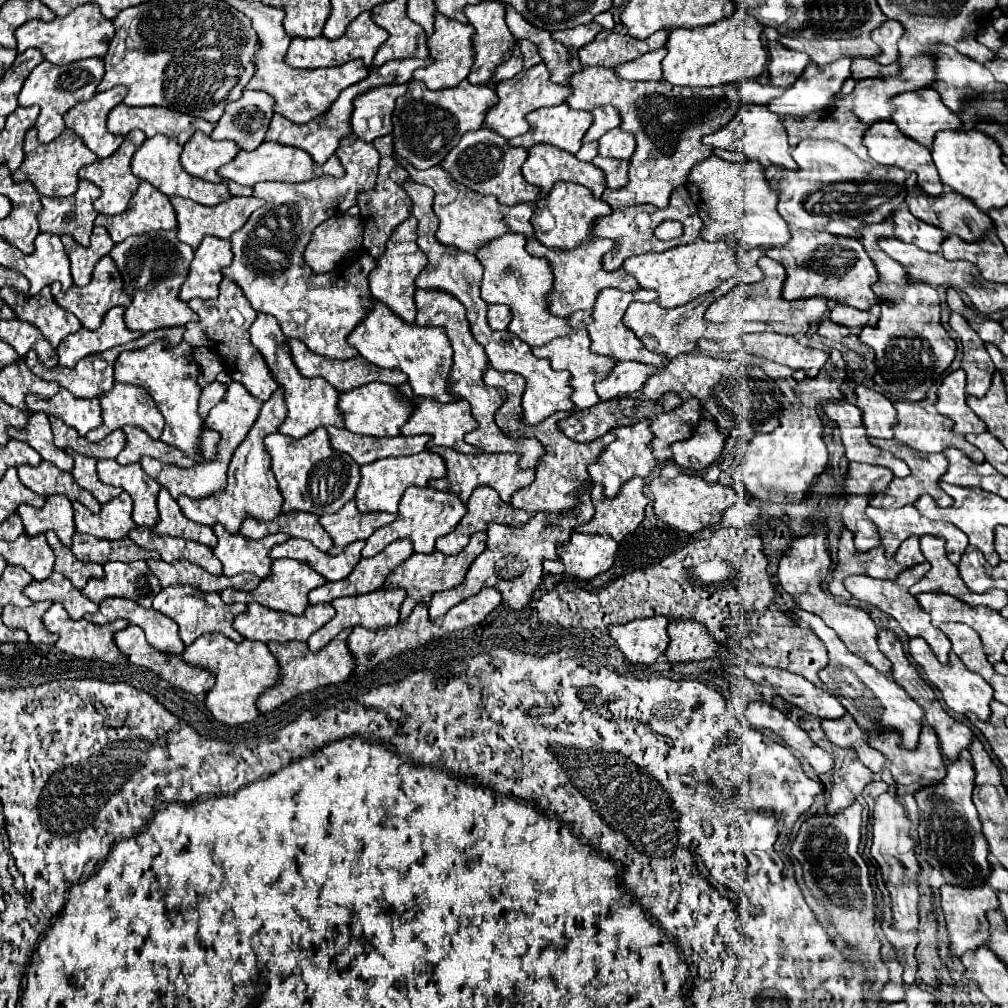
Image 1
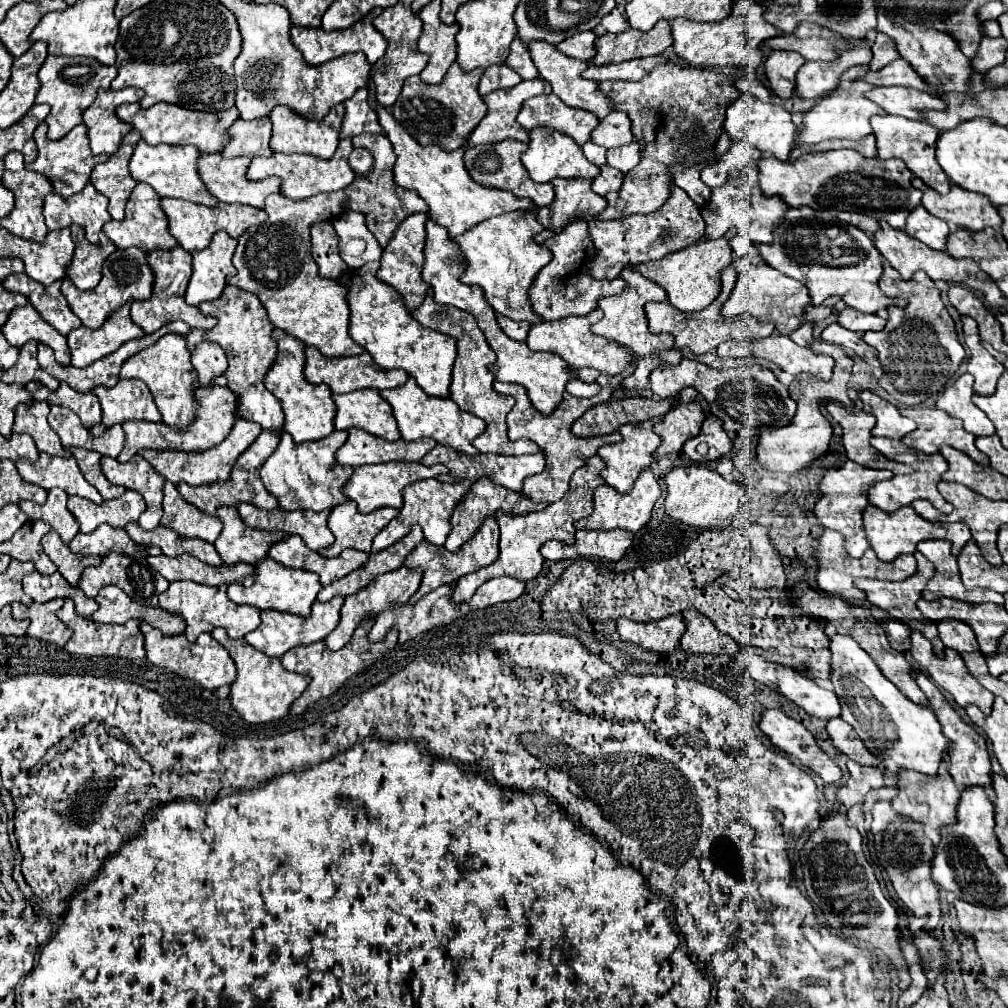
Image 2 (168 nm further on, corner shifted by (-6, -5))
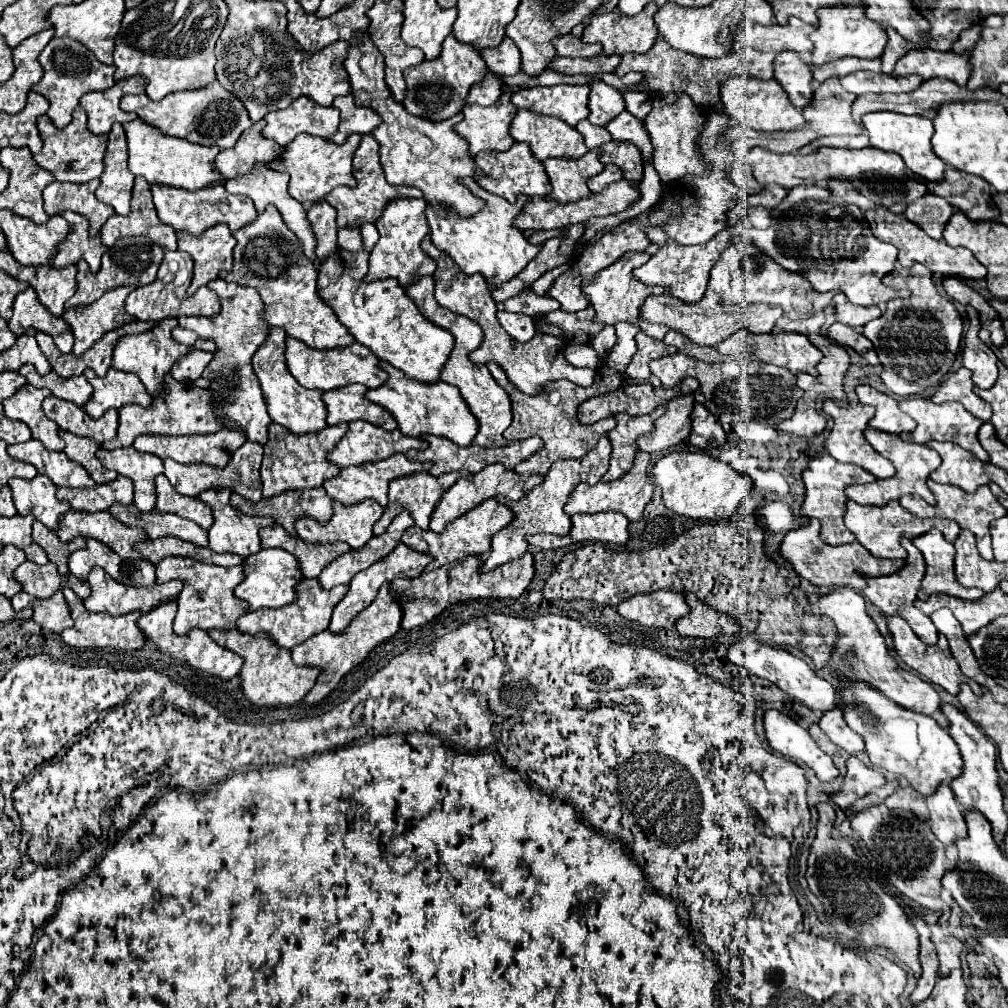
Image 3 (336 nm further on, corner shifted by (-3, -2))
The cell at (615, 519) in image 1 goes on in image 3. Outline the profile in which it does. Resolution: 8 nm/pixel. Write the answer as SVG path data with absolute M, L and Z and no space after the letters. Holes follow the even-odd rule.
M638 451L636 461L632 465L632 469L618 481L610 481L610 483L596 483L596 485L588 485L588 483L580 483L574 493L570 495L568 505L564 507L564 511L572 517L576 513L606 513L606 511L614 511L614 513L622 513L628 517L628 521L638 521L644 513L644 507L650 503L652 495L654 495L654 485L650 481L648 475L648 463L650 463L650 455Z

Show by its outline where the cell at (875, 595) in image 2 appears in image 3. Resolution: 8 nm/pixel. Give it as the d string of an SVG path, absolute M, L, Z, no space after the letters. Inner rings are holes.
M902 539L902 547L908 551L908 557L906 557L906 565L892 573L892 575L886 575L886 577L866 577L866 583L868 587L864 589L864 595L872 601L872 605L876 605L882 613L886 615L900 615L908 621L908 625L914 629L914 633L926 643L926 645L934 645L936 639L938 639L938 631L934 629L930 617L926 617L920 609L914 607L914 599L916 599L916 593L920 591L920 581L924 579L924 571L926 571L926 563L922 559L922 553L912 545L912 541L908 539Z

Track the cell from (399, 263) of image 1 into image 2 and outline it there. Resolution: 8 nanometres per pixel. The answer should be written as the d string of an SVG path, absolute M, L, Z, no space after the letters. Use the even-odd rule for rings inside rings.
M419 212L419 214L411 214L409 218L405 218L395 234L393 240L389 240L389 244L383 248L381 260L379 260L379 270L377 270L377 278L389 286L393 286L405 300L405 306L409 308L409 312L413 312L419 302L425 298L429 284L421 278L421 270L423 270L423 246L425 246L425 222L427 222L427 214Z

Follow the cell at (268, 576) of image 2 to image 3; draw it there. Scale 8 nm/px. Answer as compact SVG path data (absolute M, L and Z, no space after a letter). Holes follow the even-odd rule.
M262 549L256 555L250 555L244 559L244 581L236 587L236 597L248 601L250 611L256 609L278 609L284 605L290 605L298 599L296 595L296 587L302 583L304 575L300 571L298 559L294 559L294 555L290 555L288 551L282 549Z

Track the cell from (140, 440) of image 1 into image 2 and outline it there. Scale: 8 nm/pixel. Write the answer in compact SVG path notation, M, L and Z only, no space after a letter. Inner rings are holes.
M213 384L211 386L197 386L195 396L197 396L197 414L195 414L195 420L185 430L169 430L169 426L165 426L163 422L145 422L145 420L123 422L125 446L123 446L121 454L117 456L117 460L127 462L143 448L201 452L201 450L207 450L211 446L217 446L219 442L223 442L235 424L237 396L229 388L221 388L221 386L213 386Z

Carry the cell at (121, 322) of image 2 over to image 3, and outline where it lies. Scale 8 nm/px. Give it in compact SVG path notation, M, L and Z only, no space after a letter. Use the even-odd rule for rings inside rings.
M118 287L102 295L102 299L94 301L90 307L66 311L66 315L62 315L62 319L70 323L74 333L74 355L82 355L98 339L102 339L102 335L132 321L124 309L124 301L132 289L134 287Z

